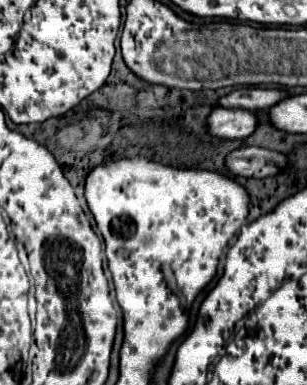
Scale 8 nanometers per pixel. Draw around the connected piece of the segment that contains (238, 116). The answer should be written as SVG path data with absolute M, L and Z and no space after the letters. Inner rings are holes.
M219 106L211 112L211 116L207 118L207 124L213 136L235 140L235 138L251 136L259 120L255 112L249 112L243 108L221 108Z

